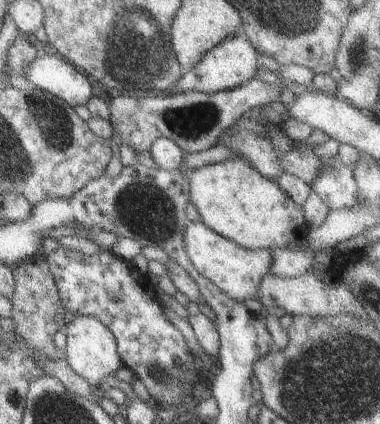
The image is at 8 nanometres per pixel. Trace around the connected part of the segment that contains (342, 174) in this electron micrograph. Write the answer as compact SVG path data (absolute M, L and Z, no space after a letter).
M335 157L319 159L322 169L309 184L310 191L316 193L329 210L350 208L358 201L358 189L354 183L352 169Z

